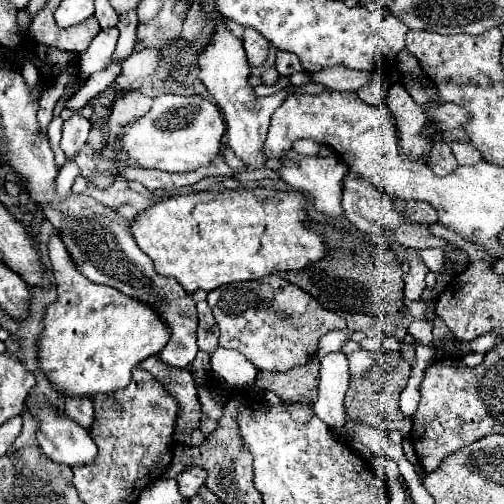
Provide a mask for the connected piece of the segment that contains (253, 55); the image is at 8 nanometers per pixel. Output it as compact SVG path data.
M244 28L244 50L250 66L262 66L268 58L268 40L254 28Z

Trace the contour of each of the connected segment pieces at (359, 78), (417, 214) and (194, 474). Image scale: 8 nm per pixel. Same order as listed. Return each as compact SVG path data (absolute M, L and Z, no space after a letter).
M330 66L310 74L310 82L332 88L332 90L358 90L362 84L370 82L372 74L366 70L352 70L346 66Z
M394 202L394 206L400 214L406 214L408 220L412 222L424 222L424 224L438 222L436 210L426 202Z
M190 466L182 474L178 474L176 480L180 484L180 494L184 496L184 500L190 500L206 484L206 470L202 470L198 466Z

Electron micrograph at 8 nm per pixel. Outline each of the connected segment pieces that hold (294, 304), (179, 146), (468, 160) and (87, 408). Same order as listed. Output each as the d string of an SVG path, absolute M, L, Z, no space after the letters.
M270 276L264 280L252 280L252 282L236 282L228 284L208 294L208 304L214 312L214 318L220 326L220 346L222 348L232 348L244 354L258 370L268 370L268 372L284 372L296 364L304 364L308 356L314 354L318 338L330 330L342 330L346 328L346 320L338 316L332 310L326 310L320 306L318 300L314 300L308 292L300 290L298 286L286 282L282 276Z
M164 94L158 96L142 118L136 122L130 122L124 126L124 132L118 136L116 144L104 144L96 154L106 162L122 162L126 156L128 164L136 164L142 168L158 168L164 172L190 172L200 166L208 166L216 154L222 150L222 136L224 136L226 124L218 112L218 108L200 96L176 96L176 94Z
M452 142L450 146L459 165L475 165L482 160L479 150L468 142Z
M66 396L64 402L66 402L64 412L88 430L92 426L92 420L94 420L92 398L90 396Z

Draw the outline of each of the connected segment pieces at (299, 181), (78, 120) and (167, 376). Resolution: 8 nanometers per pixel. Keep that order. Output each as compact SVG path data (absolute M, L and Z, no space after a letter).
M290 150L280 160L282 160L282 164L278 168L280 178L284 182L288 182L294 190L306 192L316 210L324 212L326 216L342 216L344 214L344 210L340 206L340 200L342 200L342 180L344 180L344 176L348 172L348 166L338 156L308 158L308 156L300 156L294 150Z
M74 114L64 122L64 132L62 132L62 150L68 156L68 160L74 160L74 156L84 148L88 132L90 132L92 124L88 118Z
M158 356L146 358L140 364L140 368L144 368L156 380L160 380L162 386L170 392L170 396L174 396L174 400L178 402L178 418L176 418L178 430L186 430L186 432L196 430L200 426L202 406L198 402L196 384L194 384L190 370L170 368L168 364L162 364Z

